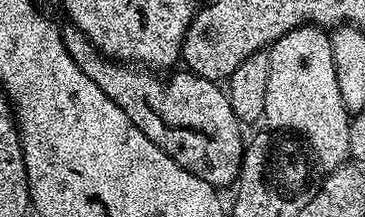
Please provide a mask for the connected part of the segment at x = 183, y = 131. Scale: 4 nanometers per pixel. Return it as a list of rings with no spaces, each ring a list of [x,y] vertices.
[[[71,23],[63,26],[62,36],[70,59],[74,59],[74,63],[78,63],[78,67],[82,67],[82,71],[86,71],[86,75],[90,75],[90,79],[126,111],[126,115],[130,115],[130,123],[134,123],[146,139],[162,147],[174,163],[217,187],[231,186],[239,178],[246,148],[245,130],[234,115],[234,107],[230,107],[227,92],[217,82],[187,71],[173,72],[169,81],[163,81],[160,78],[163,76],[147,67],[114,61],[96,52],[88,36]]]

